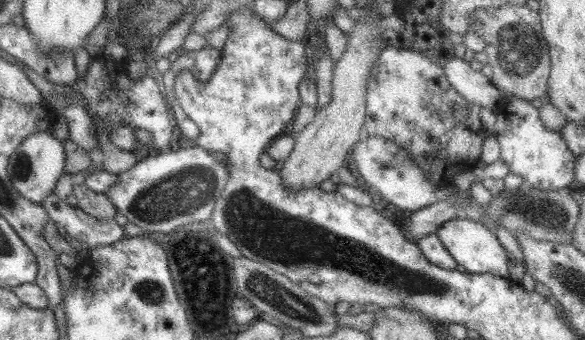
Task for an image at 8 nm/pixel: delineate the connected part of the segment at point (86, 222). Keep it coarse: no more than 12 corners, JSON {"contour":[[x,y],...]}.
{"contour":[[53,193],[40,205],[91,248],[121,241],[114,219],[95,219]]}

